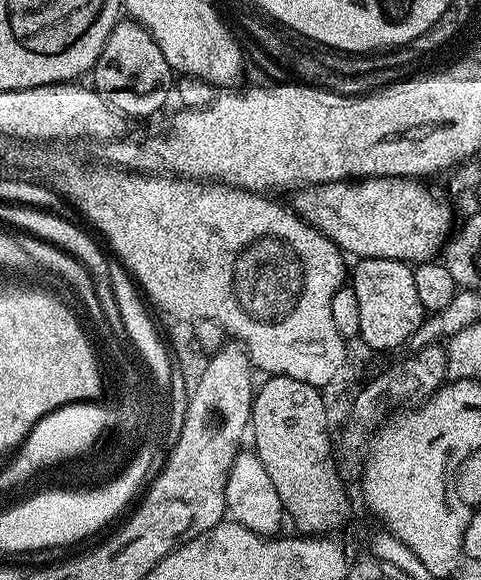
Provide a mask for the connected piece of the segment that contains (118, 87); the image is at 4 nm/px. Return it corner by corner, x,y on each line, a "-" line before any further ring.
120,19
117,20
116,26
110,31
110,35
106,39
106,43
102,47
102,55
98,55
96,60
96,68
91,70
90,78
92,77
91,84
94,86
96,92
102,94
112,106
117,109
120,113
123,113
125,118
133,119
132,117
148,117
151,113
156,113
164,104
167,103
168,97
170,101
170,94
174,89
174,70
169,67
166,63
166,55
162,55
162,50
159,49
158,43
154,43
154,39
149,35
139,23
131,19

